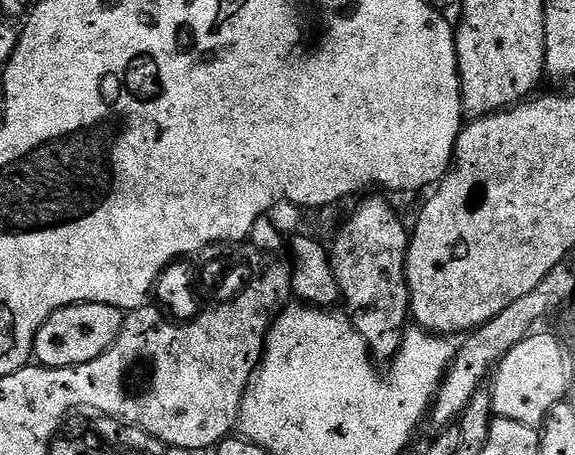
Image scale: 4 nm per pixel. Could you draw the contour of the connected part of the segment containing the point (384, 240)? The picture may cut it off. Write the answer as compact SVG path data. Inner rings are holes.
M376 196L365 197L363 199L365 202L349 218L347 215L346 221L336 231L335 239L330 246L330 253L334 276L338 280L340 297L345 303L348 301L346 313L351 318L354 328L362 336L362 340L366 340L373 359L391 360L400 350L404 331L410 322L410 295L408 293L410 230L407 225L404 227L400 223L395 208L386 199L372 197Z

